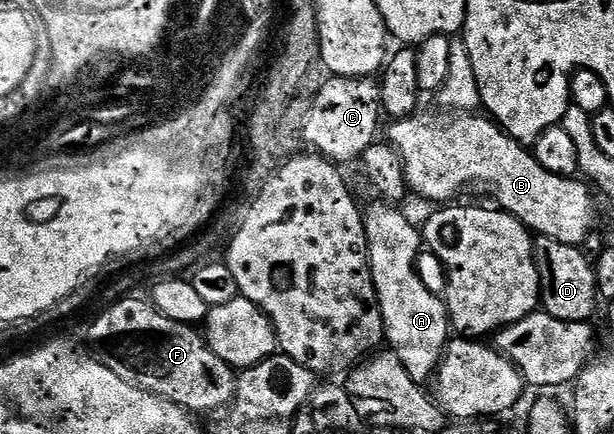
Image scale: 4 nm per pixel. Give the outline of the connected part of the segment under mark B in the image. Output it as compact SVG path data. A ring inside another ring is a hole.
M470 111L450 115L439 125L415 119L393 122L388 141L402 156L409 192L426 201L450 203L469 185L491 185L499 201L495 202L527 229L565 245L581 246L598 221L591 186L573 176L550 173L527 146L513 141L497 121L486 115L474 116L478 115Z

